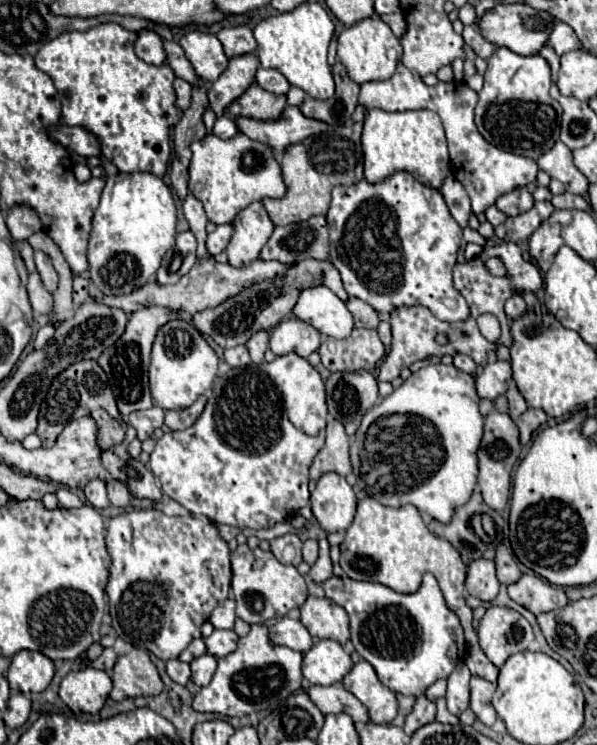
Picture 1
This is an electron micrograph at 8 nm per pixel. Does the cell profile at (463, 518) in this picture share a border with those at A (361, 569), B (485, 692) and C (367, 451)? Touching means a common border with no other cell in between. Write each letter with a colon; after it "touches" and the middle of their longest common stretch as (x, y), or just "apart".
A: touches (446, 540)
B: apart
C: touches (454, 510)

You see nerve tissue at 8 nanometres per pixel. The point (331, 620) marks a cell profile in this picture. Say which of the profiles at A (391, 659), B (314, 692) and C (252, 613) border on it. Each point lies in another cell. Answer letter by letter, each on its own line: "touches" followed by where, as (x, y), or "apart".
A: touches (345, 612)
B: apart
C: touches (303, 603)

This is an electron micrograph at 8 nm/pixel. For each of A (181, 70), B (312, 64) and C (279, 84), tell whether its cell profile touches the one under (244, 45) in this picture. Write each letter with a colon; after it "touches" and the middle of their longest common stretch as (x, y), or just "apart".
A: apart
B: touches (255, 40)
C: apart

